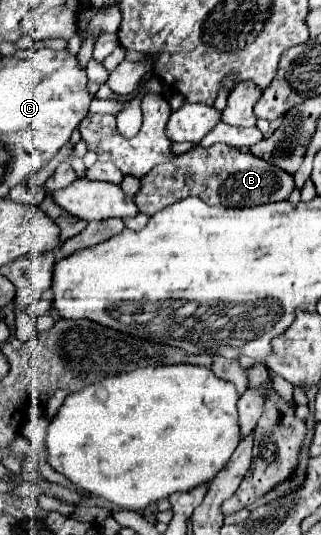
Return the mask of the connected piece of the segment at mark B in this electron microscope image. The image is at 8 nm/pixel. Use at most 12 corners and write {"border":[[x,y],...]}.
{"border":[[224,143],[154,167],[148,217],[188,195],[208,205],[284,201],[294,177]]}

